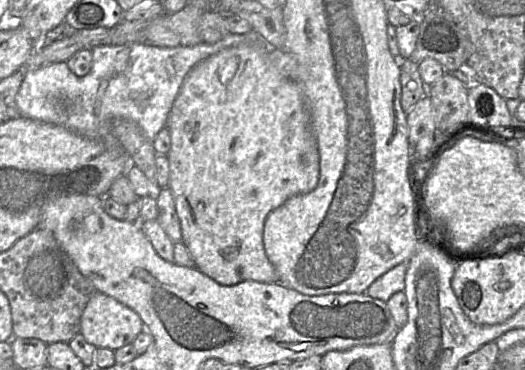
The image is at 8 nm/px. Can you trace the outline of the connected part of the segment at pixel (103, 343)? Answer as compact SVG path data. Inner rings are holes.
M97 291L83 310L79 334L97 348L115 351L133 343L144 329L141 317L134 310Z

